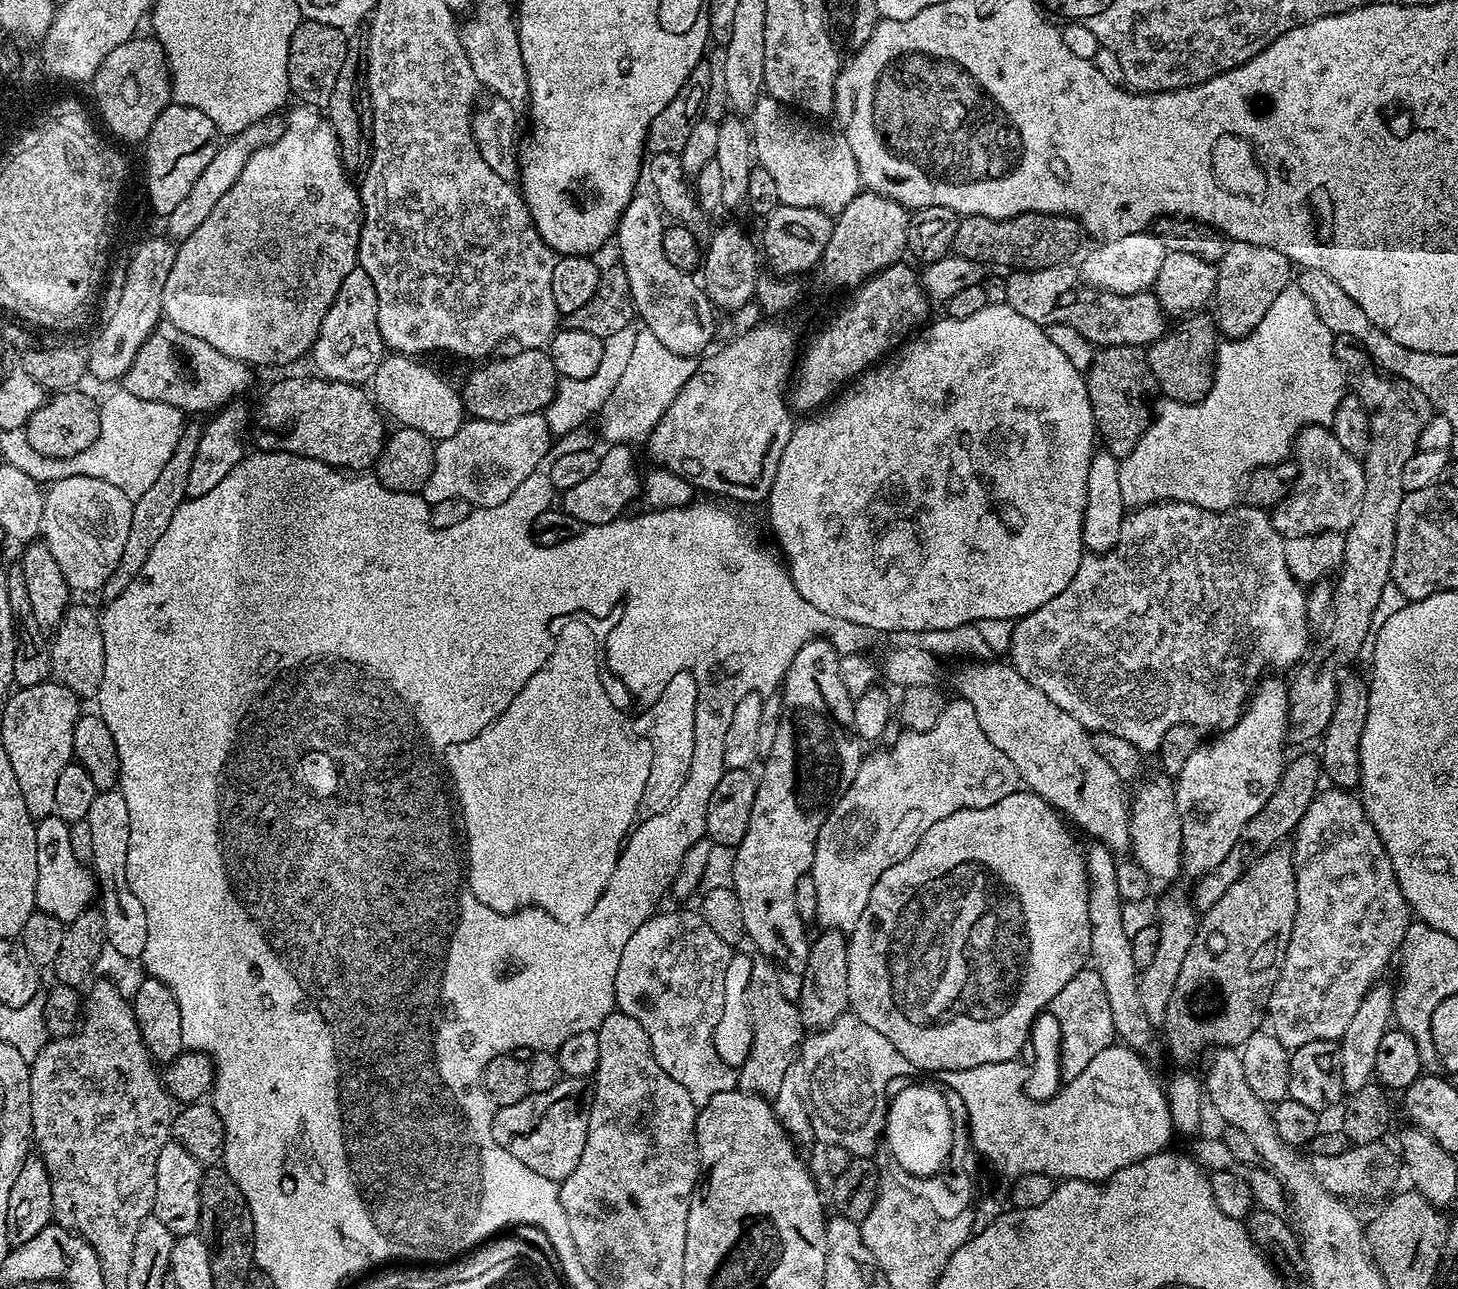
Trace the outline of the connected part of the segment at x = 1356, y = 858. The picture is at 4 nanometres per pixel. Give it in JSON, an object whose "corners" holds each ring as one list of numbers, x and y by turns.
{"corners":[[1335,786,1329,789,1329,792,1316,792,1296,826,1296,841,1290,844,1292,863,1296,865,1298,910,1284,965,1270,994,1266,1013,1267,1023,1272,1023,1272,1035,1289,1050,1306,1046,1306,1042,1339,1041,1340,1036,1346,1034,1346,1026,1350,1026,1358,1006,1362,1006,1366,994,1399,953,1410,923,1410,909,1398,886,1392,860,1386,854,1382,838,1378,838,1378,830,1374,830,1364,813,1363,803,1351,791]]}

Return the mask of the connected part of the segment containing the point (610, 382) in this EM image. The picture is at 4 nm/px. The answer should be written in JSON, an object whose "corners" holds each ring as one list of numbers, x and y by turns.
{"corners":[[632,324,618,330,617,333,603,337,602,345,600,345,602,357,594,374,586,379,578,379,575,376,569,376,566,379,563,377,557,383,555,396,544,411,548,428,551,429,553,435,568,434,600,412,606,399,610,398,611,391,618,386,619,379,626,371,628,359,631,359,631,355,634,354,638,332,639,329]]}

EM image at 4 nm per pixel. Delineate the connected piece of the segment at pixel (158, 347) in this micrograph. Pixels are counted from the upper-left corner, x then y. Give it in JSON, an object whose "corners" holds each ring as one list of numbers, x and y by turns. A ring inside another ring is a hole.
{"corners":[[161,322,138,350,130,370,126,370,122,388,134,394,134,398,162,402,184,414,212,414,245,395,243,392,252,384,252,372,253,369,243,360,230,358,222,354,222,350,214,350,210,342,202,342,202,338,178,330,178,326]]}

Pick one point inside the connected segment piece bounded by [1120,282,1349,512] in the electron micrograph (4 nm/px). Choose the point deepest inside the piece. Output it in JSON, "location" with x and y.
{"location":[1284,376]}

